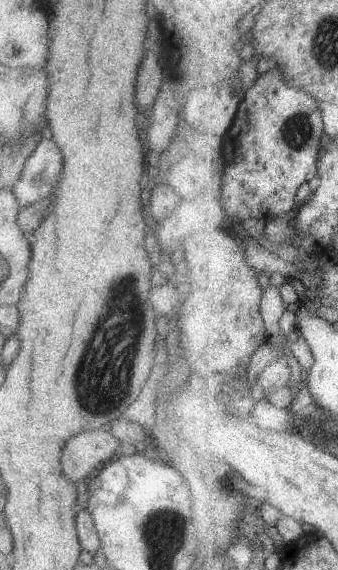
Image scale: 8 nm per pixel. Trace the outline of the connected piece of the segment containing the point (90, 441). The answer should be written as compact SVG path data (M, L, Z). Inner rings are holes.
M97 429L75 434L63 446L63 476L73 484L88 480L119 456L121 448L122 443L111 431Z

